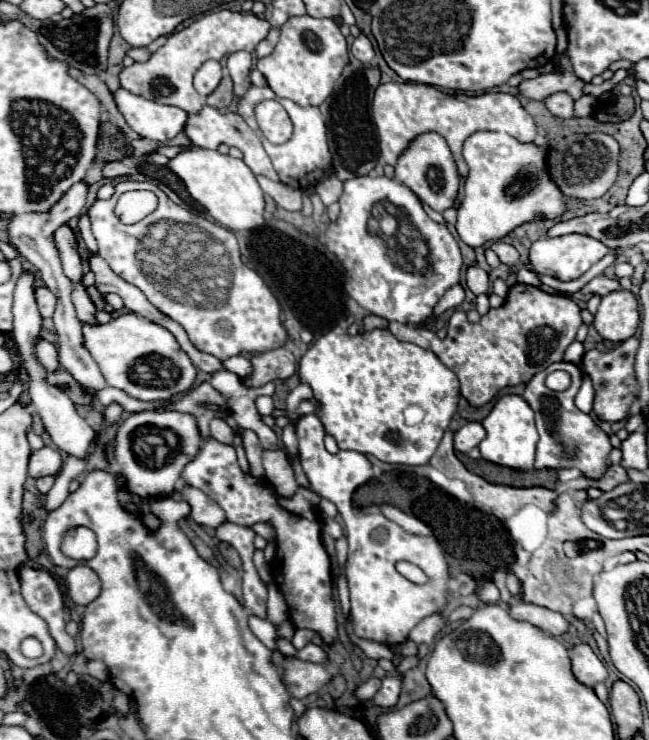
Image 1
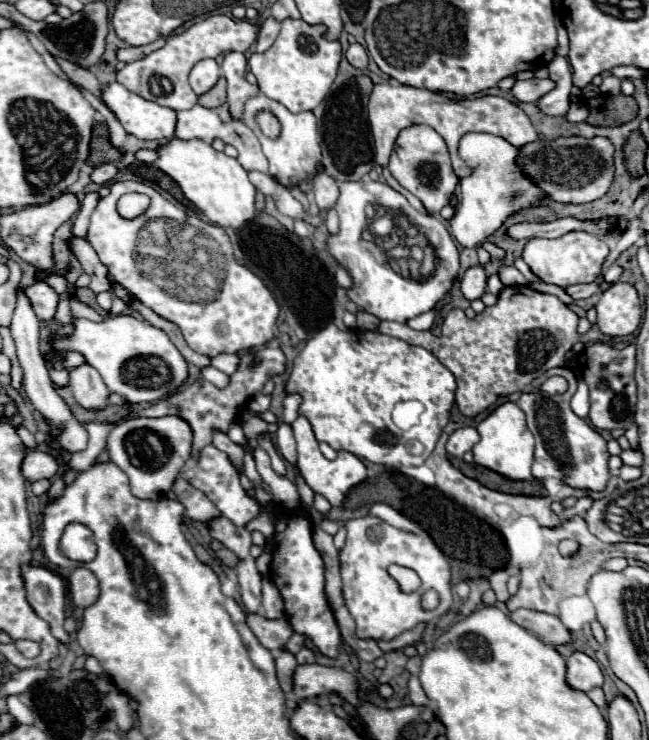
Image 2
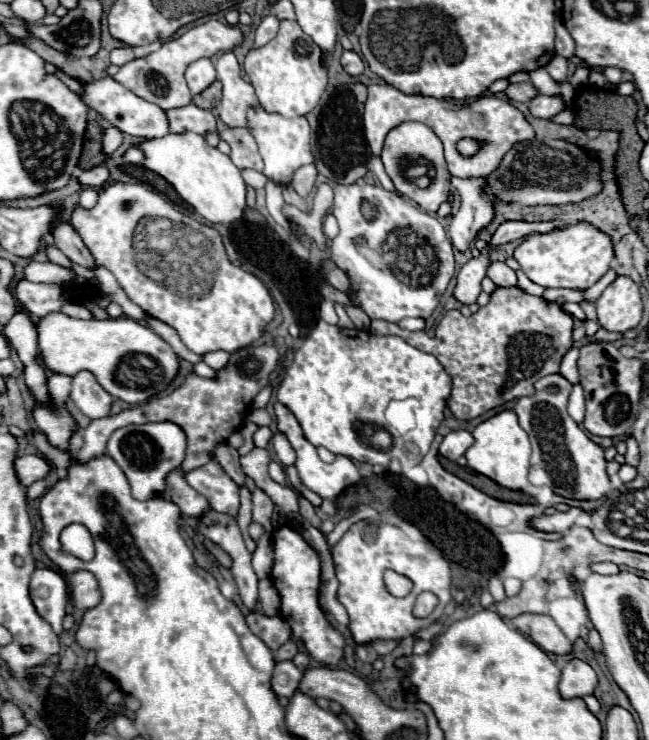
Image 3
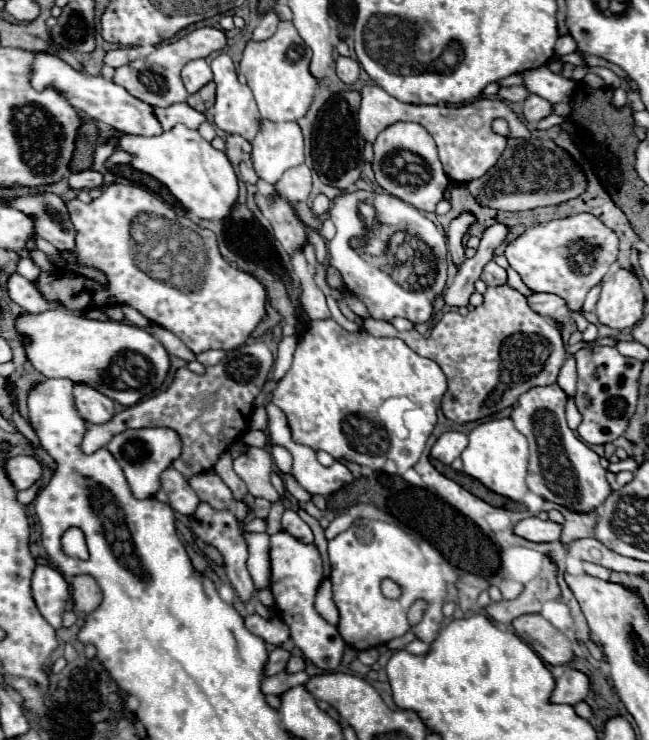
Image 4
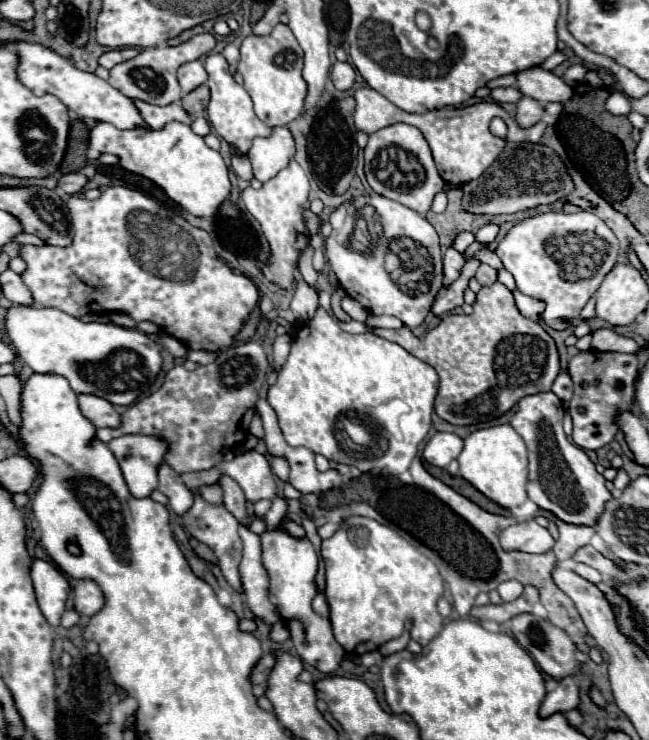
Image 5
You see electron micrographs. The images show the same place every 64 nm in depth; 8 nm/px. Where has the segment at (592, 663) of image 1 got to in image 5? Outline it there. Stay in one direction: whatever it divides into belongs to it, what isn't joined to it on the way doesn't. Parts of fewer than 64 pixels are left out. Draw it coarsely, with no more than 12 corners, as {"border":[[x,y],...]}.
{"border":[[572,676],[562,678],[542,706],[540,718],[568,712],[580,702]]}

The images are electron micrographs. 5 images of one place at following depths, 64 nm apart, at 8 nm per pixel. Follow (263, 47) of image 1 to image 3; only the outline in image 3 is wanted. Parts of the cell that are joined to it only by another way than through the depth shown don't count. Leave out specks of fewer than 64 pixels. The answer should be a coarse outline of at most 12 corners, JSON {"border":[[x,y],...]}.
{"border":[[274,14],[262,18],[256,28],[254,44],[260,48],[268,44],[280,20]]}

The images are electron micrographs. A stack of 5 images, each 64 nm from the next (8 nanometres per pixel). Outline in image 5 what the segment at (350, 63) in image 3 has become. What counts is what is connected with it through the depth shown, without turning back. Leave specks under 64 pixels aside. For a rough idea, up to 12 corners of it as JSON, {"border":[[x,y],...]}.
{"border":[[336,62],[330,78],[336,90],[350,90],[356,72],[348,62]]}

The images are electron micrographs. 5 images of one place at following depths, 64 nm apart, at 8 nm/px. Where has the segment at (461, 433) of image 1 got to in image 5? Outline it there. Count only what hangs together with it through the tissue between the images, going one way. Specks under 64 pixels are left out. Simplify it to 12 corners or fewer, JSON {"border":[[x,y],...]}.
{"border":[[436,432],[422,458],[446,468],[464,442],[456,434]]}

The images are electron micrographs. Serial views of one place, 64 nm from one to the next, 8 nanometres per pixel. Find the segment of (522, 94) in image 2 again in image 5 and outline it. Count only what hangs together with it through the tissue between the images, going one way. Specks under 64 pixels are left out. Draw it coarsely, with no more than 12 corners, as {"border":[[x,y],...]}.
{"border":[[514,86],[494,88],[492,100],[498,104],[518,102],[522,98]]}

